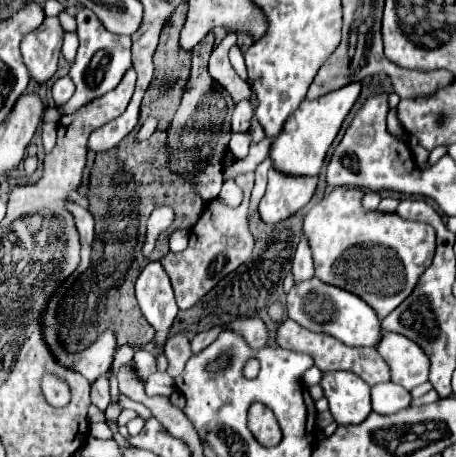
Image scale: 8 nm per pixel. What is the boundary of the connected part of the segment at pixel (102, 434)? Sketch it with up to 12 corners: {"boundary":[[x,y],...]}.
{"boundary":[[105,422],[90,423],[89,435],[114,439]]}

